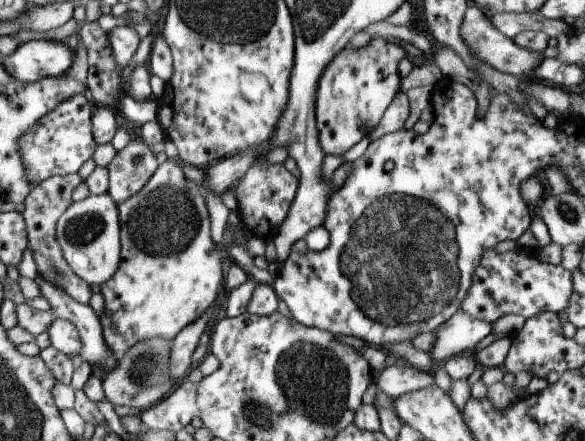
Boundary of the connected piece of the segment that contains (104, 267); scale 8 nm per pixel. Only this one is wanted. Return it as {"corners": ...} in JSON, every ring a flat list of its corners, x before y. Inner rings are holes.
{"corners":[[89,195,85,200,72,201,56,224,56,237,63,258,71,270,90,285,100,285,115,276,121,262,120,220,118,205,111,195]]}

